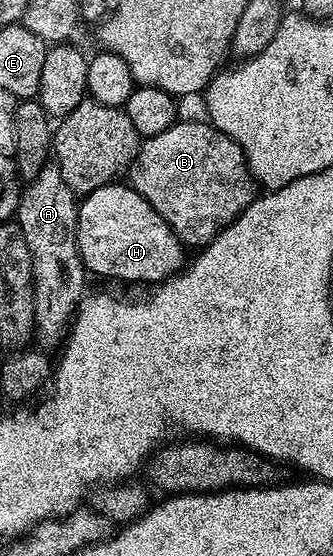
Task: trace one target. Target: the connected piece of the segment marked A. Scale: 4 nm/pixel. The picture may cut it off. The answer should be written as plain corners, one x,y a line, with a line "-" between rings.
49,162
22,189
19,197
17,223
29,242
29,254
33,262
35,283
35,331
34,335
44,344
44,349
60,343
75,318
79,301
85,295
83,276
85,269
75,245
75,223
79,217
77,196
65,186
59,165

